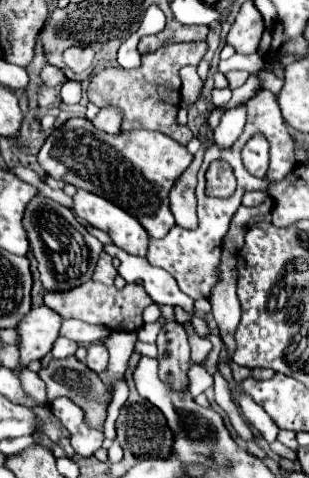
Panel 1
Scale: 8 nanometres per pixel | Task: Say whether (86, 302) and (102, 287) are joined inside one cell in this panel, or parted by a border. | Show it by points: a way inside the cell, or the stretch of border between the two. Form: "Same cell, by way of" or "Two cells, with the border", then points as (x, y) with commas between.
Same cell, by way of (95, 295)

